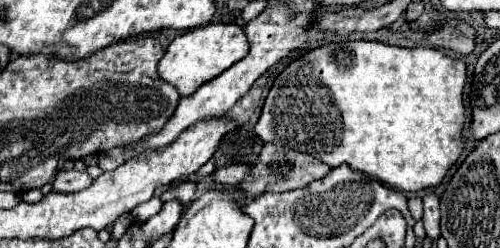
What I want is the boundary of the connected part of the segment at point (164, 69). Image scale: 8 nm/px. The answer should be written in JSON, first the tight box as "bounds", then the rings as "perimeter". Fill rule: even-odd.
{"bounds":[157,23,249,97],"perimeter":[[[209,23],[205,27],[191,29],[179,37],[175,37],[171,41],[171,45],[167,47],[163,59],[159,61],[157,69],[159,69],[159,77],[165,83],[177,87],[179,95],[185,97],[185,95],[191,95],[193,91],[197,91],[209,79],[221,75],[233,63],[243,59],[247,53],[249,53],[249,43],[243,33],[243,27],[239,27],[235,23],[227,23],[227,25],[225,23]]]}

